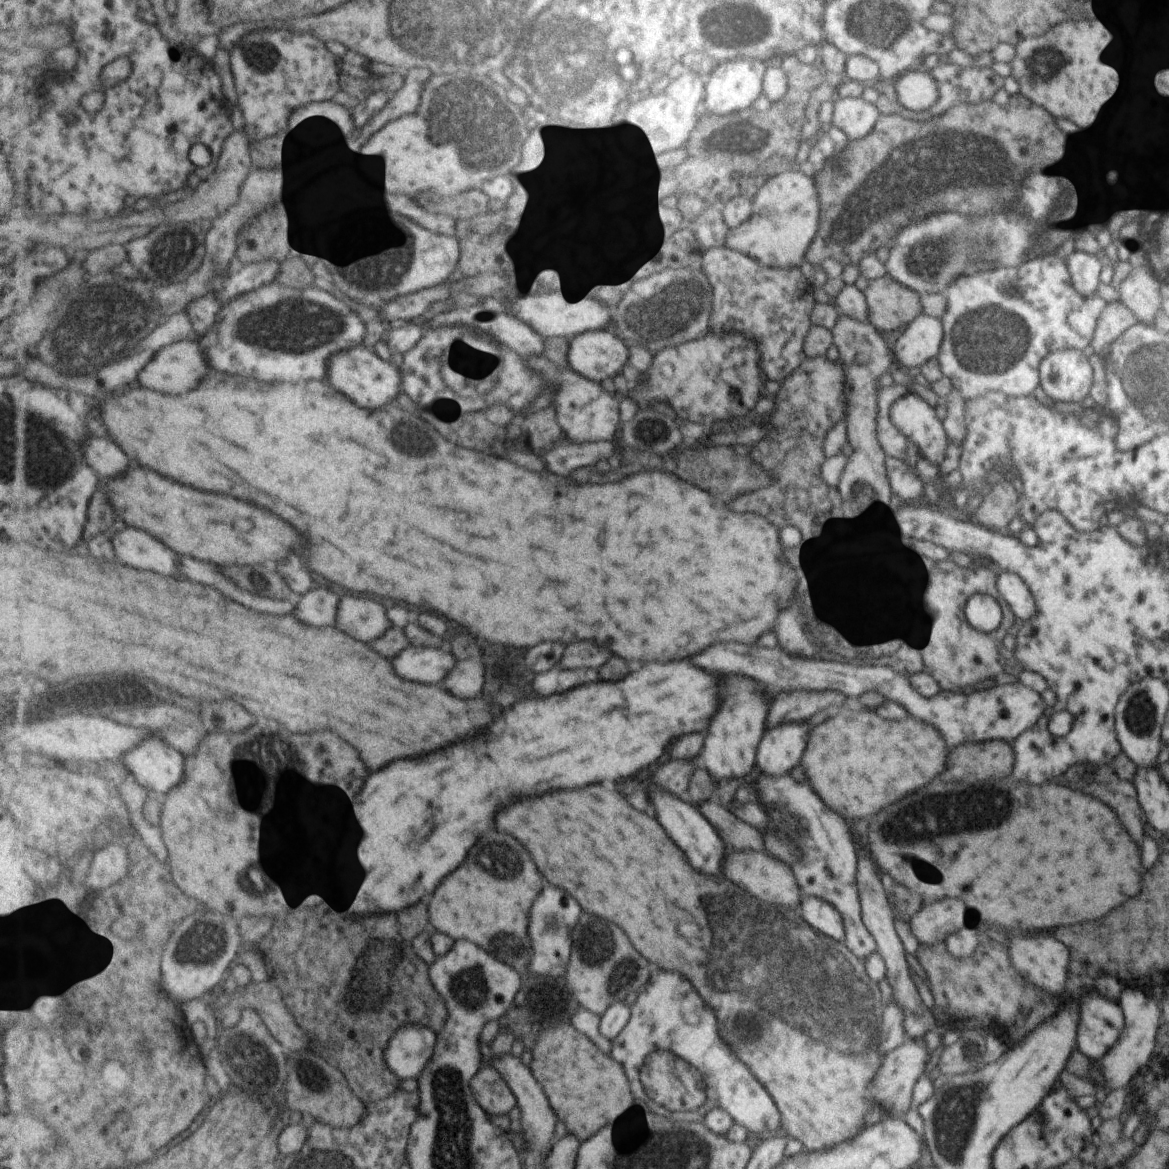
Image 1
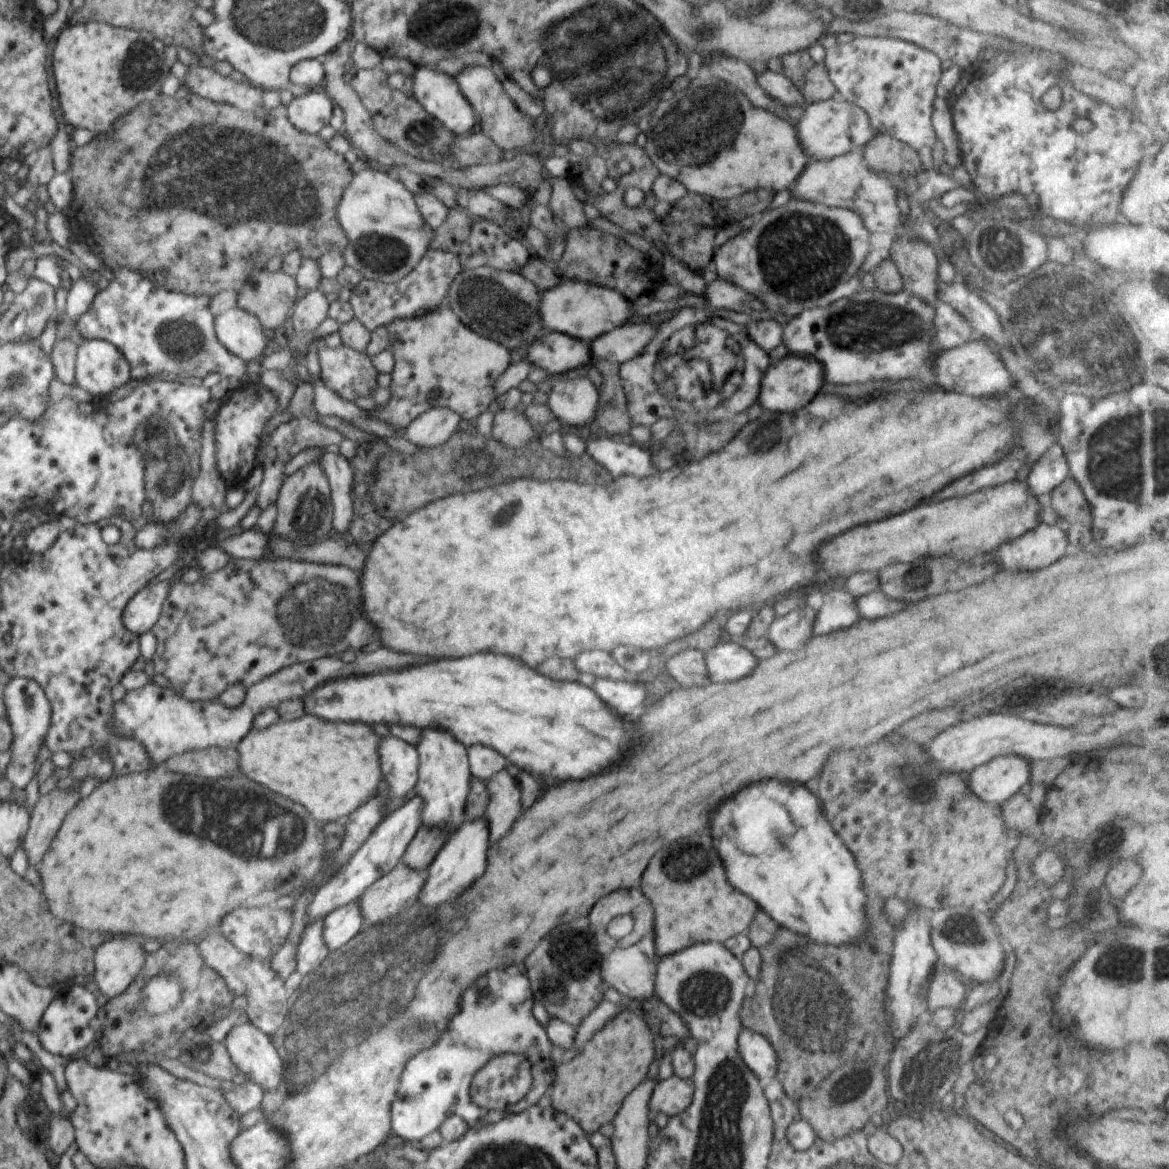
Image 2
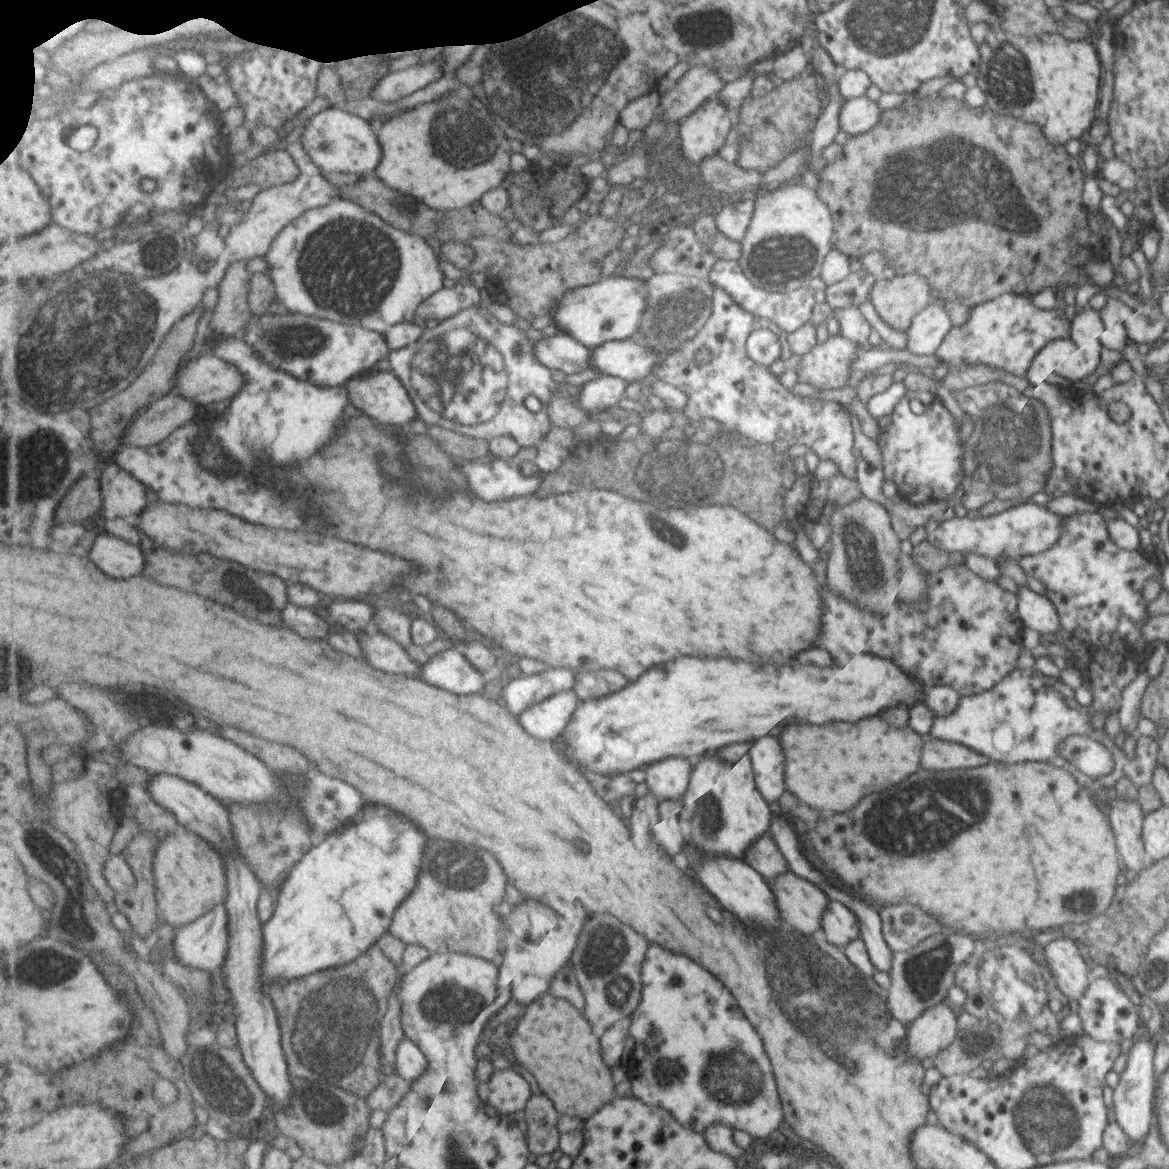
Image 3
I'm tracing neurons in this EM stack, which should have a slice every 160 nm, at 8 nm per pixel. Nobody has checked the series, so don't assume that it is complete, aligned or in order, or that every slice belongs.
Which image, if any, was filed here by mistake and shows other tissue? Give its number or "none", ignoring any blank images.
none

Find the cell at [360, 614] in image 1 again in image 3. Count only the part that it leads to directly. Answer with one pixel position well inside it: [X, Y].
[385, 653]

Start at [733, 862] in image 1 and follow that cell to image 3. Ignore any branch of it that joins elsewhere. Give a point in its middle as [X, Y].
[801, 903]

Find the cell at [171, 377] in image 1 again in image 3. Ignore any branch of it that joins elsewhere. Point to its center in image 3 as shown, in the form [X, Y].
[208, 379]

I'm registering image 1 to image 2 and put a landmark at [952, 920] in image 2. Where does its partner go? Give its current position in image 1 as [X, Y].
[216, 920]

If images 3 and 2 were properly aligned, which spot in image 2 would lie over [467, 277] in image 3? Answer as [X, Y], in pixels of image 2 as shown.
[693, 269]

